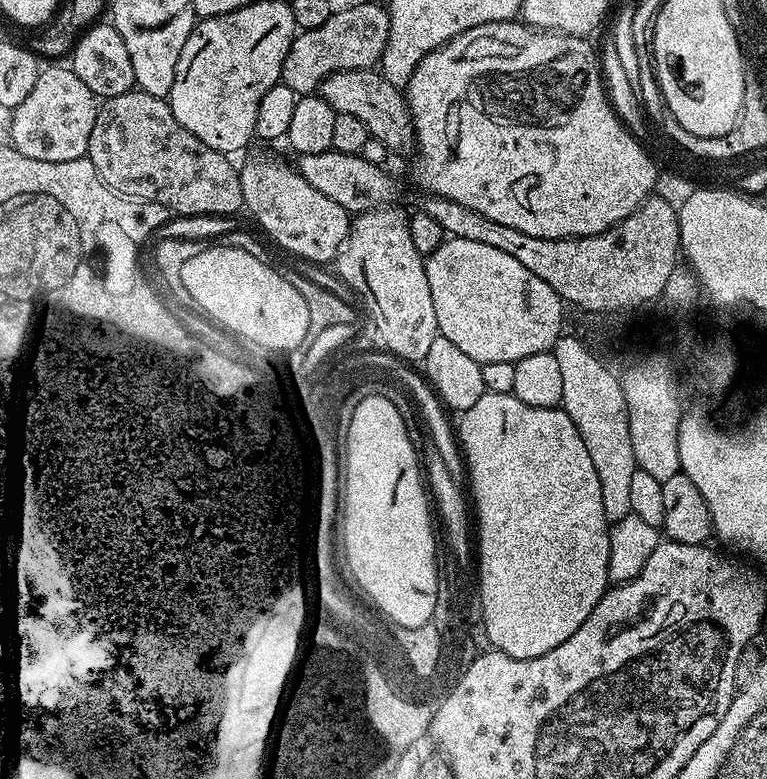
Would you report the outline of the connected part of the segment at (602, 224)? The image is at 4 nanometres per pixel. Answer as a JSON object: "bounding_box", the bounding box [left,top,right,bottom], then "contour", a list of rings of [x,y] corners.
{"bounding_box":[406,18,613,240],"contour":[[[513,18],[468,28],[452,40],[447,40],[441,48],[426,54],[408,79],[406,89],[408,109],[416,131],[414,152],[417,156],[412,172],[416,175],[417,186],[425,188],[425,193],[450,198],[450,202],[467,206],[494,222],[502,222],[502,226],[522,230],[522,234],[534,234],[534,238],[565,240],[605,232],[608,228],[608,112],[613,105],[602,79],[597,49],[592,49],[590,41],[582,36],[569,36],[567,32],[537,30]]]}

